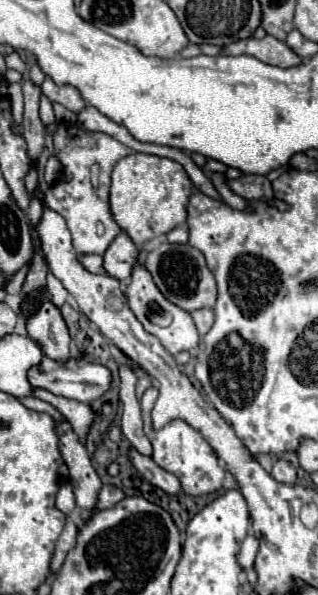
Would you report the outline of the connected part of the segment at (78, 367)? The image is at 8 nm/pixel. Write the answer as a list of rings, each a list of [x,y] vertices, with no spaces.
[[[72,362],[72,366],[58,366],[52,372],[40,370],[38,366],[28,372],[34,388],[44,388],[56,396],[92,402],[110,390],[112,374],[106,366],[96,362]]]

